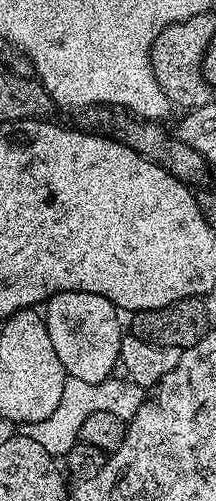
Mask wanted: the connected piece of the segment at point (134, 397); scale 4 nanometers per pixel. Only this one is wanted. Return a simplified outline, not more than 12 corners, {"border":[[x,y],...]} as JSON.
{"border":[[120,375],[102,383],[65,376],[50,419],[23,426],[63,459],[94,411],[125,423],[146,391]]}

